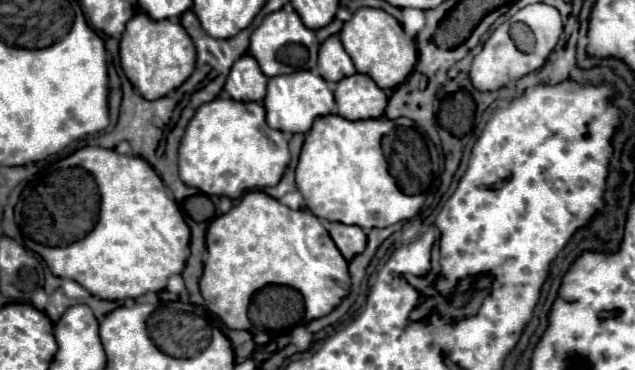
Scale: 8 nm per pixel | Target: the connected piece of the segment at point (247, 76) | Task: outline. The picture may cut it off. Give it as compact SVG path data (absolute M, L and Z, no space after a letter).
M246 53L232 65L224 91L234 101L262 101L266 95L266 83L268 77L260 71L256 59Z

